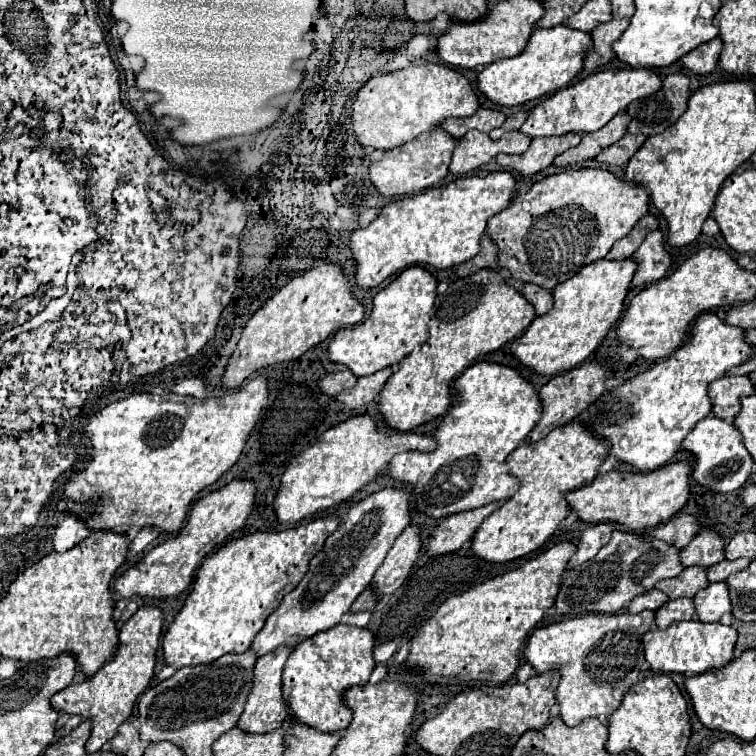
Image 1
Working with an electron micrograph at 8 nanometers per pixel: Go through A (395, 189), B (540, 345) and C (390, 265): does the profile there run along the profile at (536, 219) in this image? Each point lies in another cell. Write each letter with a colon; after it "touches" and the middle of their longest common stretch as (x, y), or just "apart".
A: apart
B: touches (577, 272)
C: touches (498, 212)

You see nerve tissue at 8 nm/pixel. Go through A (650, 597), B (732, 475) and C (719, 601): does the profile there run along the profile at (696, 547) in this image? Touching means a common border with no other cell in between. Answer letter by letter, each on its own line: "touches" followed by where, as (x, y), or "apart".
A: apart
B: apart
C: apart

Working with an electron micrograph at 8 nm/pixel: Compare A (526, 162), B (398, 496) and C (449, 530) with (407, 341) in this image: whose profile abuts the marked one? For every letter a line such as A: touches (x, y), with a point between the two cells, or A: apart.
A: apart
B: apart
C: apart

